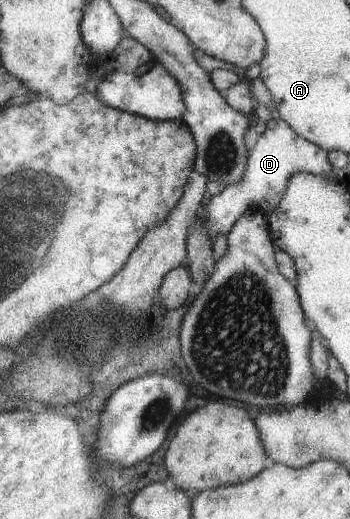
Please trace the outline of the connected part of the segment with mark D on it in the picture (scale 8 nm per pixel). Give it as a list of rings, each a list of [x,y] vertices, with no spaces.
[[[269,120],[264,133],[257,139],[252,150],[248,151],[243,177],[232,186],[211,196],[202,209],[202,228],[213,239],[217,233],[227,235],[235,220],[247,208],[260,210],[262,214],[276,207],[283,195],[287,178],[295,172],[307,172],[326,176],[332,166],[324,149],[299,137],[283,120]]]

